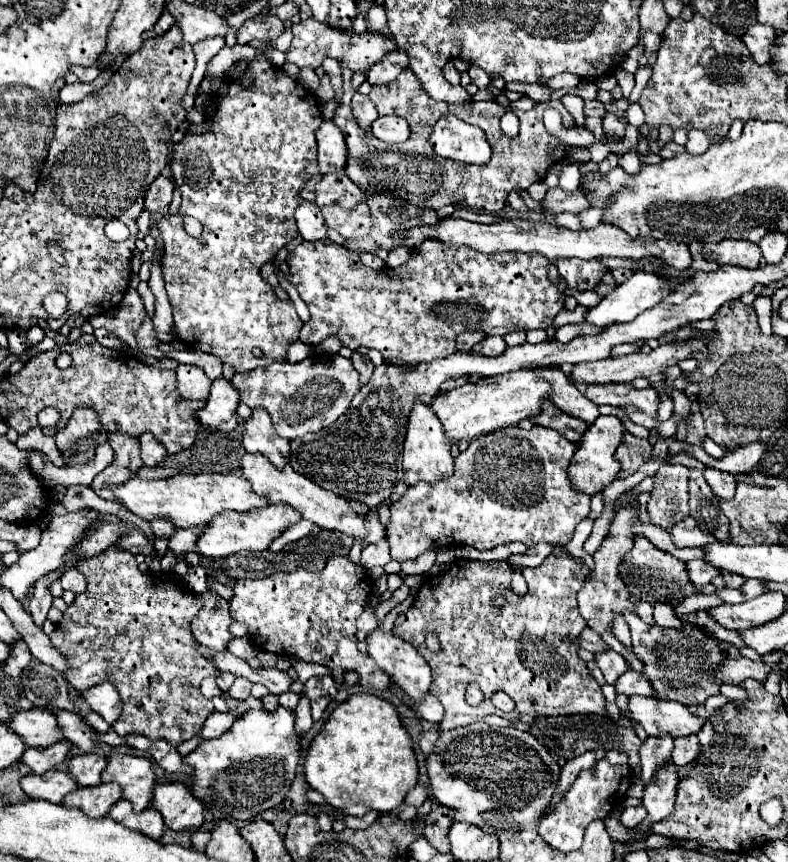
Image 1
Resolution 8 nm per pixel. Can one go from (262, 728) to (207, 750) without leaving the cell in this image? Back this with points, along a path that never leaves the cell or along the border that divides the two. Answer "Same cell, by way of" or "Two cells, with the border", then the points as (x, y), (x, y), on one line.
Same cell, by way of (235, 744)

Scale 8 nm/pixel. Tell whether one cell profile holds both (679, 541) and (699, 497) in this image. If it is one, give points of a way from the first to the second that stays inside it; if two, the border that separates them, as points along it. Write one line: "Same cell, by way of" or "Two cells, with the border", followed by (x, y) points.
Two cells, with the border (689, 516), (696, 520), (700, 529), (715, 536), (717, 542)

